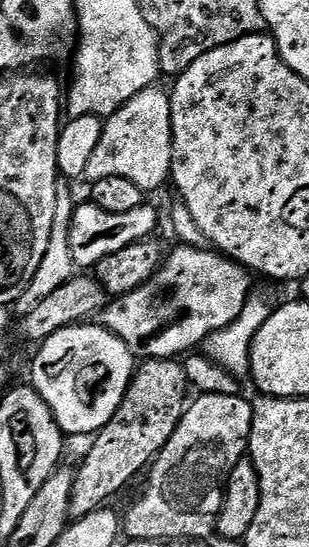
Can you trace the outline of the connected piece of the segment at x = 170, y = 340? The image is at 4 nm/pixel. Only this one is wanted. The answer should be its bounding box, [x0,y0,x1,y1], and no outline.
[100,244,251,358]

